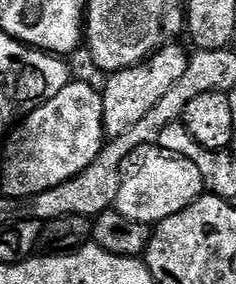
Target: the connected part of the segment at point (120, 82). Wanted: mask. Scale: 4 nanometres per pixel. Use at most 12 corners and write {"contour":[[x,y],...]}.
{"contour":[[166,42],[112,73],[101,92],[106,137],[127,134],[187,74]]}

